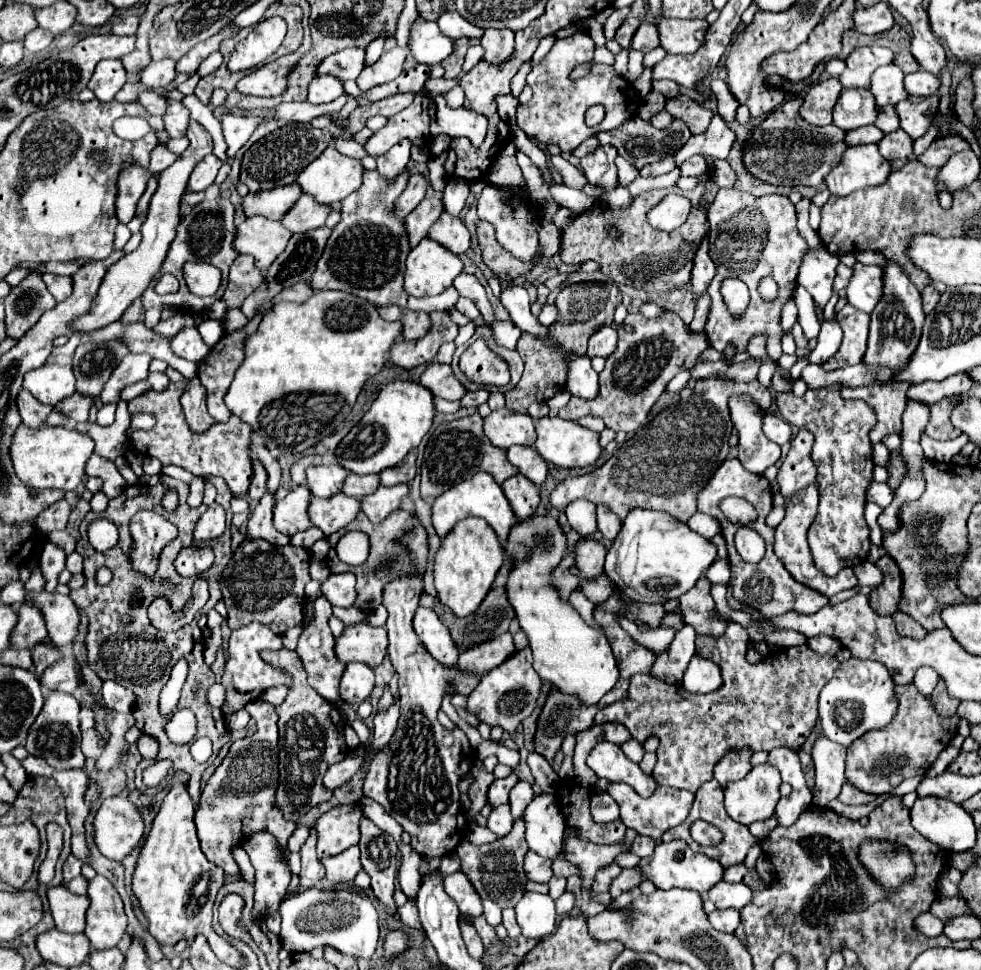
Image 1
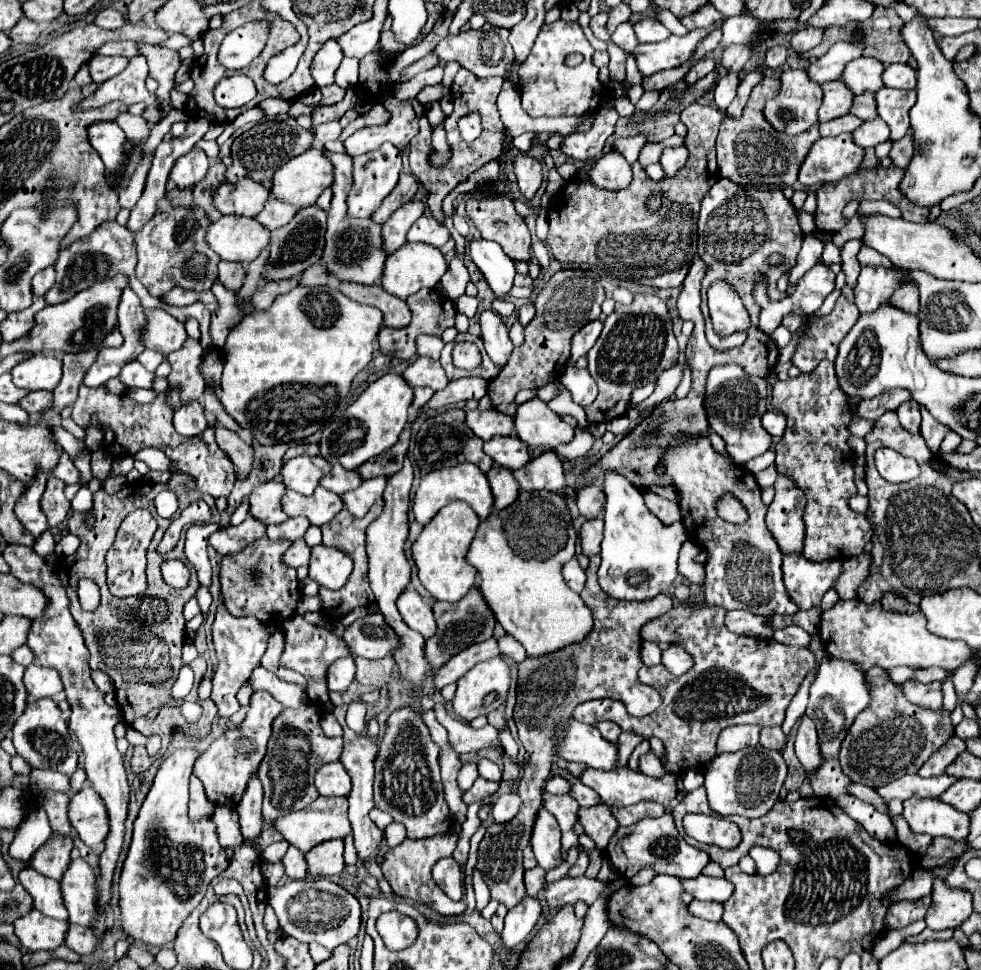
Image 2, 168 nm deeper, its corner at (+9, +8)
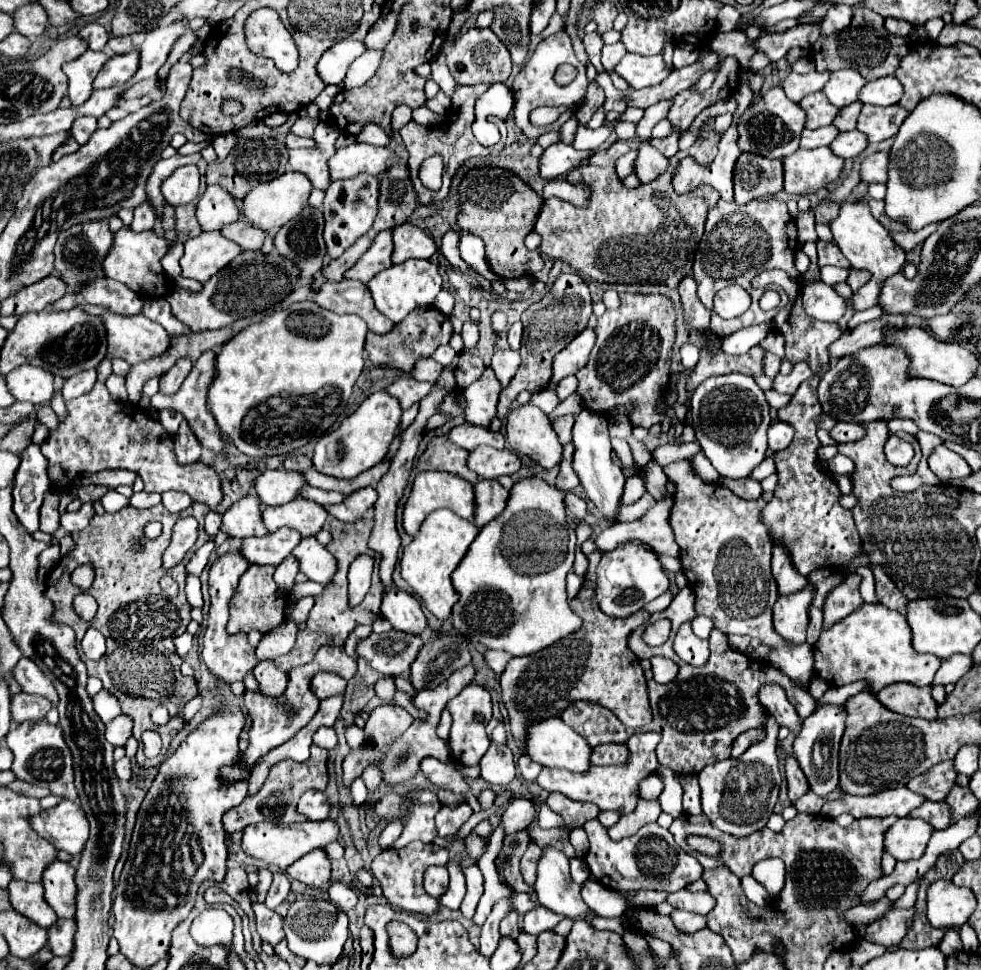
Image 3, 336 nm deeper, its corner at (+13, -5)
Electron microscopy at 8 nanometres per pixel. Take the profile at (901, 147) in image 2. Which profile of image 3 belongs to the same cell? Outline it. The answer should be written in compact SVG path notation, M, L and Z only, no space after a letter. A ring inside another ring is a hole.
M880 151L880 153L866 157L862 161L862 167L860 167L862 181L866 181L866 183L886 183L888 163L890 163L888 151Z

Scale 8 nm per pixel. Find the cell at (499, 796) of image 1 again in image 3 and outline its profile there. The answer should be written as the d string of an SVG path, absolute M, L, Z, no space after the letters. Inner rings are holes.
M464 801L462 805L458 805L456 809L450 809L450 807L442 807L436 815L436 829L438 829L438 835L440 837L446 837L446 835L454 835L472 815L472 809L470 805Z

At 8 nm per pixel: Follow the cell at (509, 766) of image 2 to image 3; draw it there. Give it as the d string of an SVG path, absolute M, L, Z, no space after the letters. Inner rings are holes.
M492 743L480 761L482 777L492 785L508 785L514 779L512 751L506 745Z

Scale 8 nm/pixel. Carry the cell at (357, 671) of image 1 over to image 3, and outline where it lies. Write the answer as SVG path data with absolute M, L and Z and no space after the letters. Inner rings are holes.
M316 673L310 687L318 699L334 697L334 695L346 691L346 679L338 677L336 673Z

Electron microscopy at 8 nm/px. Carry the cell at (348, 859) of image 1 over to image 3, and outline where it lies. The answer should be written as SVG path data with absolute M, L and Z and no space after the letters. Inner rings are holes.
M314 849L306 857L290 865L290 869L286 869L286 875L308 887L324 887L330 883L332 863L322 849Z

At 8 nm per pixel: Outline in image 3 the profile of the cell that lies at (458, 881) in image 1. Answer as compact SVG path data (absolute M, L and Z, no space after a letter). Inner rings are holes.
M428 867L424 873L424 889L432 897L442 897L448 889L448 871L446 867Z

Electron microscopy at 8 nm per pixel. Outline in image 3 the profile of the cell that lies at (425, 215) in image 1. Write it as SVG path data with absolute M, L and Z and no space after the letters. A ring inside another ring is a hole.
M384 229L376 235L372 247L358 259L358 263L344 273L346 279L358 279L368 283L380 271L392 267L392 229Z

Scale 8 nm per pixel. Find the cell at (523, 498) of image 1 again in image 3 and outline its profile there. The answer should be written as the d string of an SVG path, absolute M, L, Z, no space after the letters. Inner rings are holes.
M480 479L474 485L474 493L476 493L474 523L478 527L484 527L494 517L498 517L498 513L502 513L508 501L508 491L496 479Z

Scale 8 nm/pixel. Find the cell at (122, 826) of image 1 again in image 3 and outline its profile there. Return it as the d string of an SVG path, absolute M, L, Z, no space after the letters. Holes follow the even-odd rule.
M62 801L54 809L40 811L30 819L30 825L40 837L70 855L80 855L90 835L90 823L78 801Z

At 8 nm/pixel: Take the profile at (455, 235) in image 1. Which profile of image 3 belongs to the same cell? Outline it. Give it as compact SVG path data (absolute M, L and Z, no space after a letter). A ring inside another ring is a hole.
M404 223L394 229L394 253L392 253L394 263L402 263L410 257L430 259L436 253L438 253L436 241L420 227L412 223Z

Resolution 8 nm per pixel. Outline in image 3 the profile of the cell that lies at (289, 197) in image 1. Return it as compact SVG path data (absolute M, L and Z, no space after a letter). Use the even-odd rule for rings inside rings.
M208 185L206 193L198 201L196 217L202 231L214 231L242 219L242 211L230 193L218 185Z

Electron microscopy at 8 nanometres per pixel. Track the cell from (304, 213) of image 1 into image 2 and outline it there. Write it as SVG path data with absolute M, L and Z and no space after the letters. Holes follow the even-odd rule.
M268 198L266 206L262 208L260 214L254 216L254 220L268 230L276 230L282 228L286 222L290 222L290 216L294 216L294 212L298 212L298 208L294 208L292 204L282 204L280 200Z

